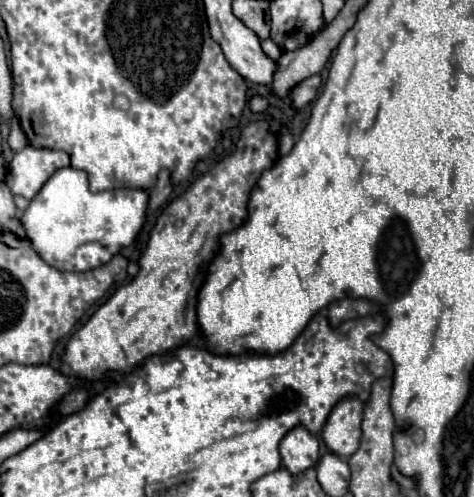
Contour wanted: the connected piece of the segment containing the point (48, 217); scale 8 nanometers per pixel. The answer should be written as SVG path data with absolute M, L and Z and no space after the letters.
M63 167L43 185L37 197L31 201L27 211L21 217L21 223L27 231L27 239L31 241L33 249L41 253L41 259L55 269L61 271L91 271L101 267L113 259L123 247L129 247L139 231L147 221L147 207L149 207L149 193L145 189L117 189L117 191L101 191L91 193L85 171L77 171L73 167Z

